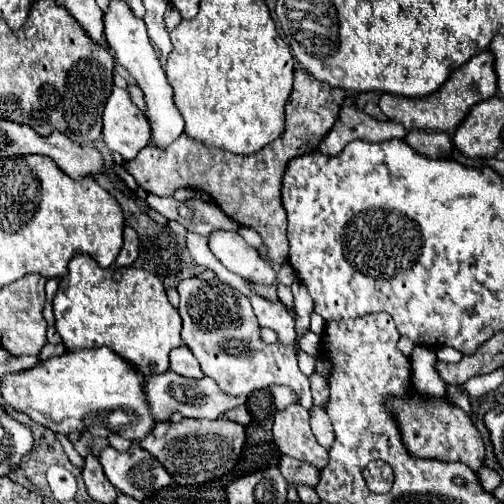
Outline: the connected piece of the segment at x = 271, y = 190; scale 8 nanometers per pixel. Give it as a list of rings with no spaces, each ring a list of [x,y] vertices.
[[[299,68],[295,70],[293,90],[285,104],[285,132],[259,152],[239,156],[227,150],[209,148],[207,144],[181,134],[179,140],[175,140],[175,144],[167,150],[159,150],[155,146],[143,148],[143,152],[139,152],[135,160],[125,160],[123,168],[137,180],[139,188],[155,196],[173,196],[177,188],[207,192],[231,220],[261,234],[271,262],[285,264],[289,258],[289,242],[287,212],[281,200],[281,186],[287,164],[293,158],[311,154],[319,148],[321,140],[337,122],[345,96],[345,90],[329,88],[327,84],[319,82],[315,76]]]

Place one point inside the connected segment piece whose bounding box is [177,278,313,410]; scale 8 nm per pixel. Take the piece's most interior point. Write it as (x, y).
(219, 326)

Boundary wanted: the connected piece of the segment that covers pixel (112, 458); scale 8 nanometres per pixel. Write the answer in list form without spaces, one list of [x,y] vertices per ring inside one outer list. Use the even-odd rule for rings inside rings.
[[[133,442],[127,452],[117,452],[111,446],[105,448],[99,454],[99,462],[109,482],[119,492],[133,496],[135,500],[143,500],[147,494],[157,492],[173,482],[163,464],[147,450],[139,448],[137,442]]]

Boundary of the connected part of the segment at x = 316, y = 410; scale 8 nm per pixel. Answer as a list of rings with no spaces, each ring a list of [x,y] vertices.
[[[313,406],[313,408],[309,410],[309,414],[311,414],[311,430],[313,430],[317,442],[319,442],[323,448],[329,450],[331,444],[333,444],[335,434],[333,434],[333,426],[331,426],[331,420],[329,420],[325,408]]]

